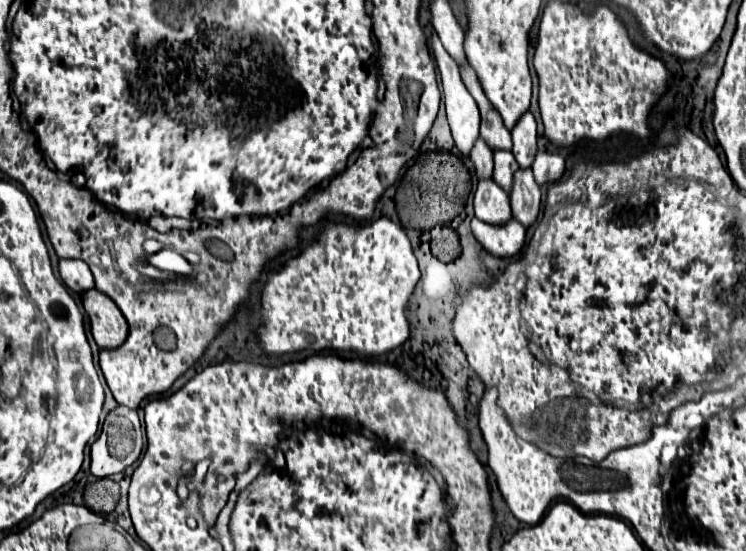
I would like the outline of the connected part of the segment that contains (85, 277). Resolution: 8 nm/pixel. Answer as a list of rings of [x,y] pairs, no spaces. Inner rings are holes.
[[[61,259],[59,273],[61,273],[63,283],[75,293],[85,293],[95,287],[93,275],[91,275],[87,263],[83,263],[79,259]]]

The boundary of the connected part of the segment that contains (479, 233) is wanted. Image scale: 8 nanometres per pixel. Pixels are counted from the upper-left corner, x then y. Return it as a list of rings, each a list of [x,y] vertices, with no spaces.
[[[473,219],[471,231],[481,247],[493,257],[515,257],[525,245],[525,227],[517,219],[511,219],[501,227]]]

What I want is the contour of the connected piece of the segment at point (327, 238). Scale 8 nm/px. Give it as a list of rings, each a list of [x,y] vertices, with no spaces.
[[[383,217],[367,225],[327,223],[315,243],[305,247],[295,259],[289,259],[275,271],[263,289],[263,325],[259,327],[261,347],[267,353],[291,353],[309,347],[313,351],[357,351],[363,357],[387,353],[409,339],[405,319],[407,301],[419,281],[419,267],[409,237],[391,219]]]

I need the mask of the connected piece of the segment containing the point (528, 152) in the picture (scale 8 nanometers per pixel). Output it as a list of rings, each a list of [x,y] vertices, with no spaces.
[[[527,111],[519,123],[513,127],[513,155],[521,169],[533,165],[533,157],[537,155],[537,123],[535,117]]]

